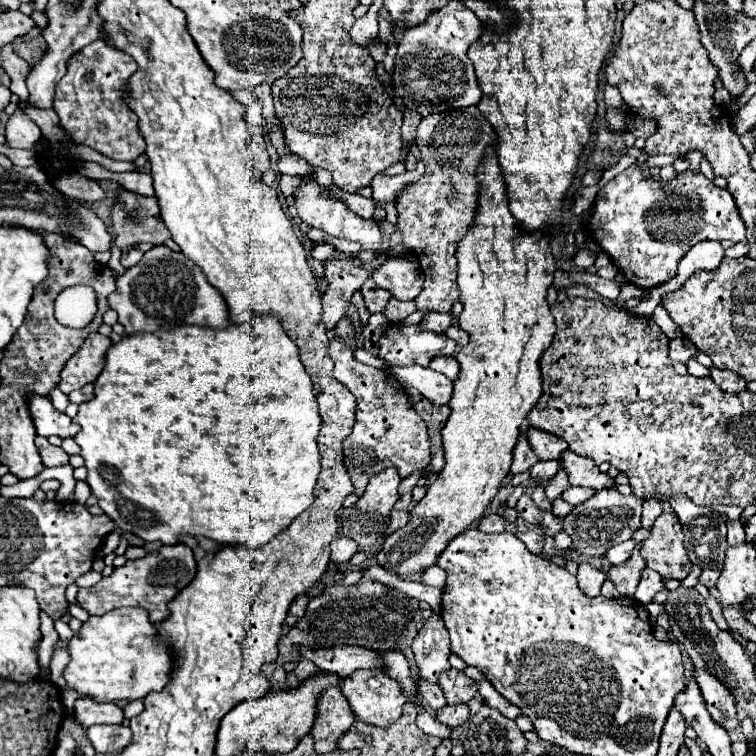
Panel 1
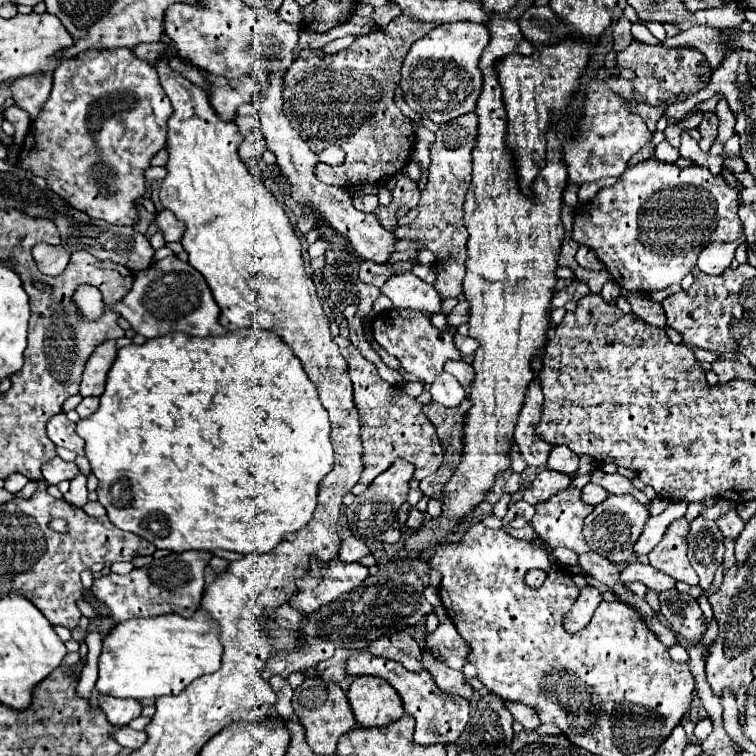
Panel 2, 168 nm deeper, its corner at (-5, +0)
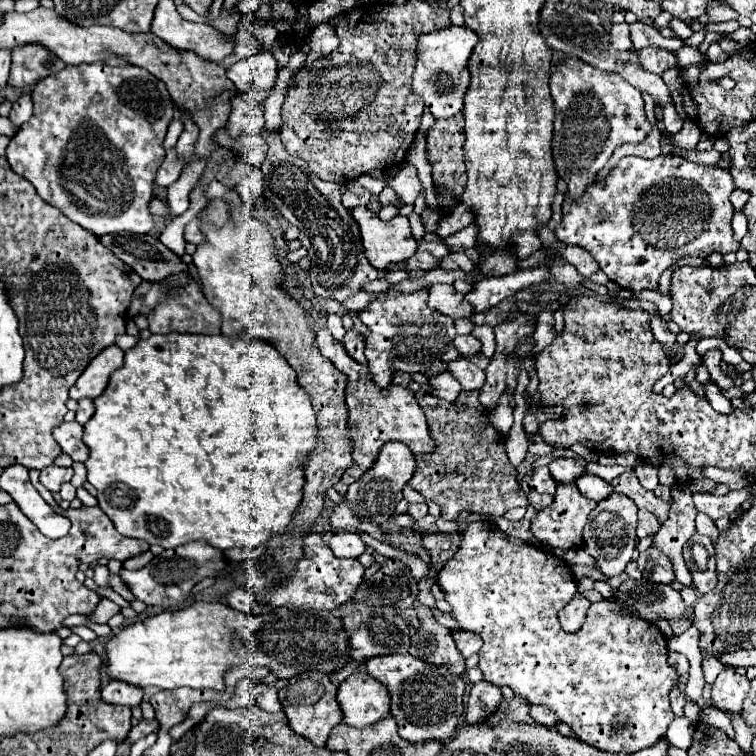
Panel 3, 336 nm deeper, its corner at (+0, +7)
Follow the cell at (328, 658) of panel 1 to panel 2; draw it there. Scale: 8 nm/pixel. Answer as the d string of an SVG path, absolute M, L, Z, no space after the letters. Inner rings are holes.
M360 652L358 658L352 656L352 660L348 660L348 674L350 676L368 674L368 676L384 678L400 694L404 702L404 712L416 720L416 728L414 728L416 744L422 744L422 746L452 744L456 742L456 738L460 736L460 732L468 722L468 700L440 690L426 670L410 672L402 664L396 664L394 660L384 660L380 656L368 656L368 652Z

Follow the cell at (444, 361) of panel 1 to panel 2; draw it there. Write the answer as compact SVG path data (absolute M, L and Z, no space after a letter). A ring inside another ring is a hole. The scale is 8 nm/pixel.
M448 360L444 364L444 370L448 374L452 374L464 388L468 388L472 384L472 380L474 380L474 368L464 360Z

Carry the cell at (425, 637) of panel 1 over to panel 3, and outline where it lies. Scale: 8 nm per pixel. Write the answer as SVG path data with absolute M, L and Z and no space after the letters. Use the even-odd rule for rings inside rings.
M455 629L451 631L451 635L455 637L455 645L461 651L463 657L471 657L481 649L481 637L471 633L471 631L463 631L463 629Z

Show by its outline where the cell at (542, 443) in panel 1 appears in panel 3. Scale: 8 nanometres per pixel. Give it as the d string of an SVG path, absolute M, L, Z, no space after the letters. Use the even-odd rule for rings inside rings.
M559 457L549 463L549 471L559 483L571 483L583 475L583 463L575 457Z

